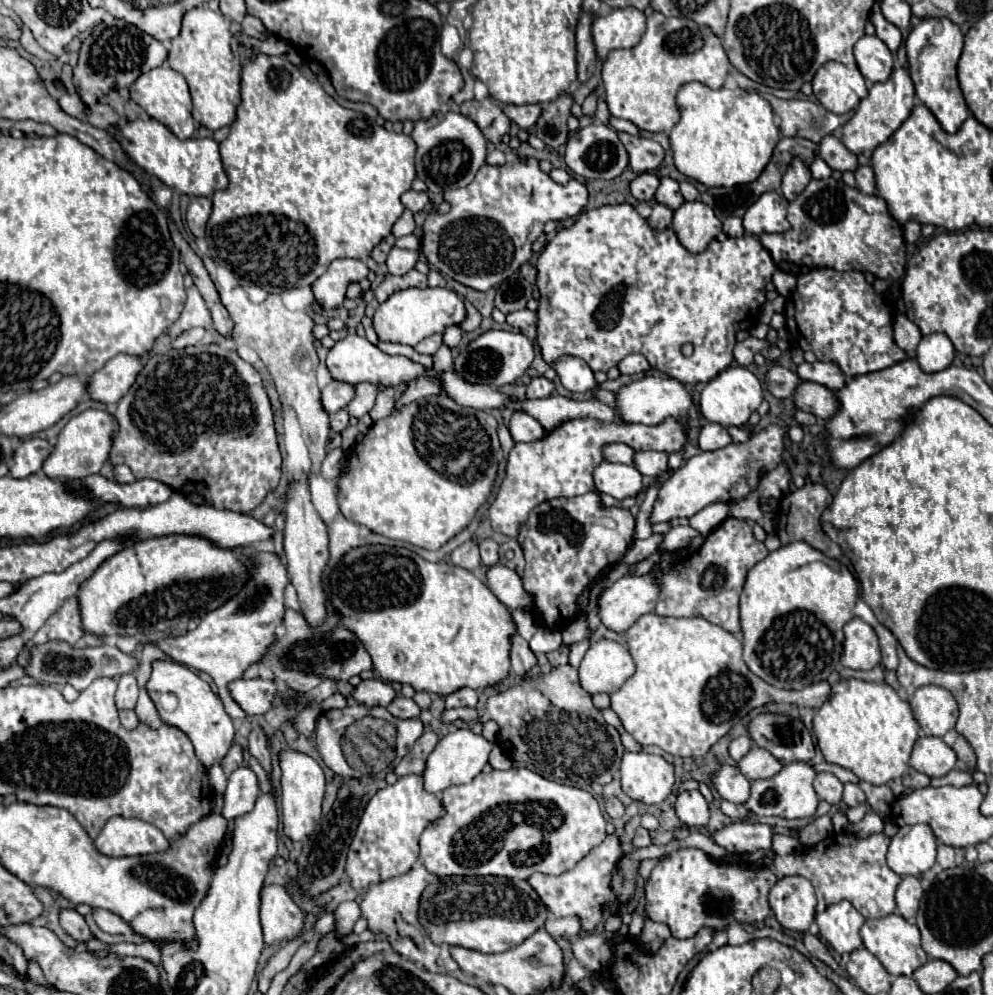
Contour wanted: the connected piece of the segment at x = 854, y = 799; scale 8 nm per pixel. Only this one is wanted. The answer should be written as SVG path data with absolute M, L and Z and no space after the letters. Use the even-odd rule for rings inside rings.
M844 784L844 794L842 794L842 800L848 804L848 806L856 806L856 804L860 804L860 802L864 802L866 800L866 796L864 796L864 792L860 790L860 786L858 784Z

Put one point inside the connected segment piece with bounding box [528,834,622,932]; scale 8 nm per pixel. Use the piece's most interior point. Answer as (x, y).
(582, 891)

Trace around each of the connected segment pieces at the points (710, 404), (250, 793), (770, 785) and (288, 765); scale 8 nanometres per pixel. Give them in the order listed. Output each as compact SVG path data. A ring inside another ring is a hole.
M730 366L728 370L722 370L722 374L712 378L704 386L700 394L700 412L710 422L716 422L722 426L742 426L748 422L750 414L760 406L760 402L762 402L760 380L744 366Z
M246 766L236 768L228 778L228 788L224 792L222 816L226 820L234 820L242 814L248 814L254 808L258 794L260 794L260 788L258 788L256 774Z
M806 762L786 764L776 776L772 776L768 780L752 782L752 794L750 794L750 800L746 802L746 806L748 806L748 810L752 810L758 816L780 816L780 818L814 816L816 806L818 806L818 796L812 786L814 778L816 778L816 772Z
M286 748L278 752L278 762L280 762L280 770L282 770L282 824L284 824L284 832L290 840L304 840L314 826L320 820L320 806L322 806L322 798L324 798L324 790L326 790L326 780L324 780L324 772L320 768L320 764L310 758L308 754L302 754L298 750Z

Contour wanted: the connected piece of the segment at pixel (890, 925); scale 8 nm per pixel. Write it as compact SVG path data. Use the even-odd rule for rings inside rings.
M888 914L884 918L866 920L864 926L860 928L860 938L864 942L864 948L872 952L892 976L912 976L916 968L928 962L928 956L920 944L918 928L904 920L900 914Z

